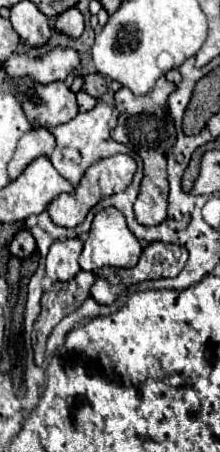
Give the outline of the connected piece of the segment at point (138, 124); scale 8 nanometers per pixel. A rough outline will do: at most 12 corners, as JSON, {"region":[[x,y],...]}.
{"region":[[164,76],[136,98],[114,94],[110,132],[144,162],[136,220],[166,220],[166,154],[176,142]]}

